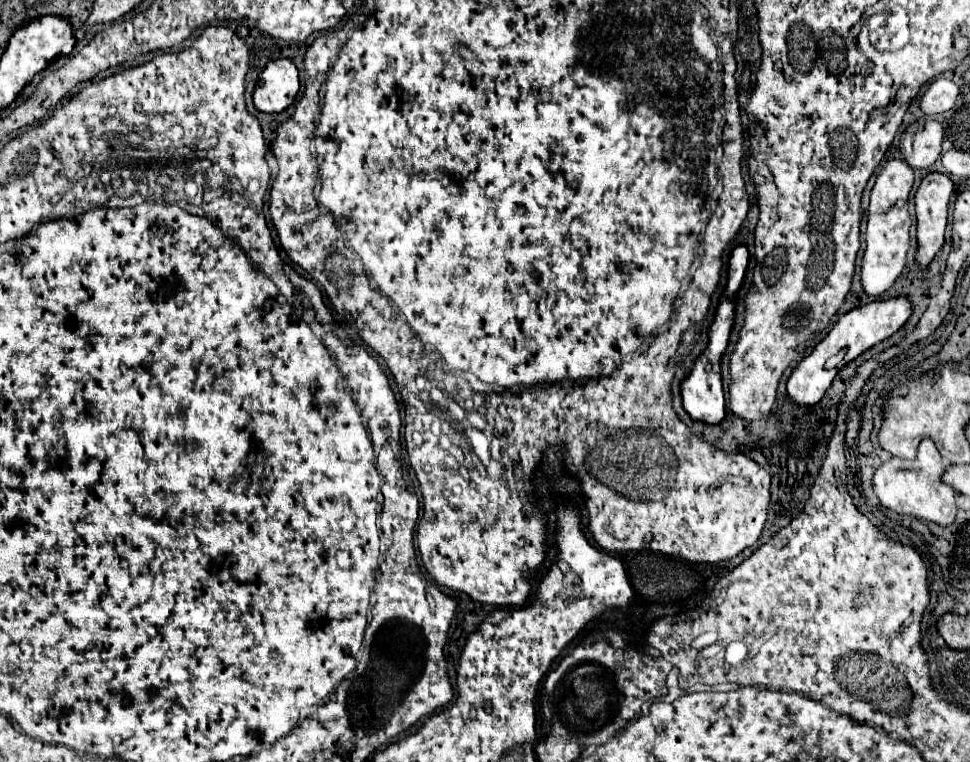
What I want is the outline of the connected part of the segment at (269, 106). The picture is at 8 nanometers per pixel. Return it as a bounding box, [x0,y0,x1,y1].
[254,59,300,113]

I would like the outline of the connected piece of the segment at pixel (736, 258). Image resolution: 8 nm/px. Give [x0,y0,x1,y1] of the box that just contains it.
[726,245,748,297]

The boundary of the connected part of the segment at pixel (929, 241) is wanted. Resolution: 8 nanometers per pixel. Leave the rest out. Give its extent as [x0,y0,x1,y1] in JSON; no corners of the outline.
[916,173,954,271]

